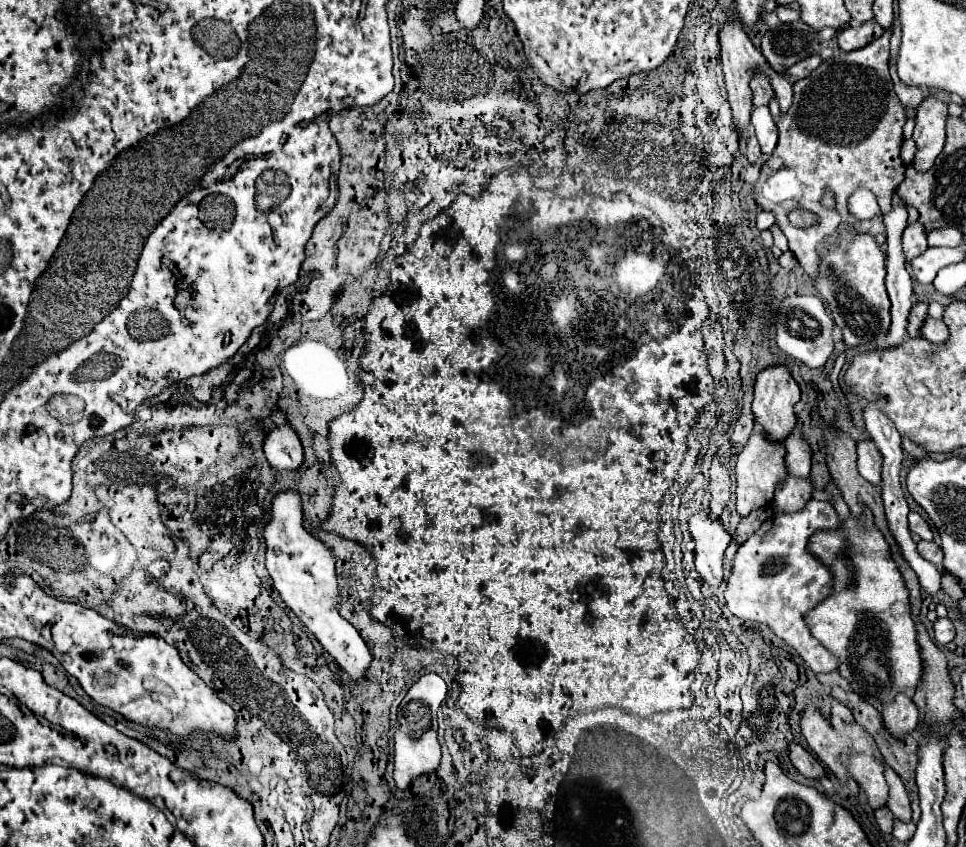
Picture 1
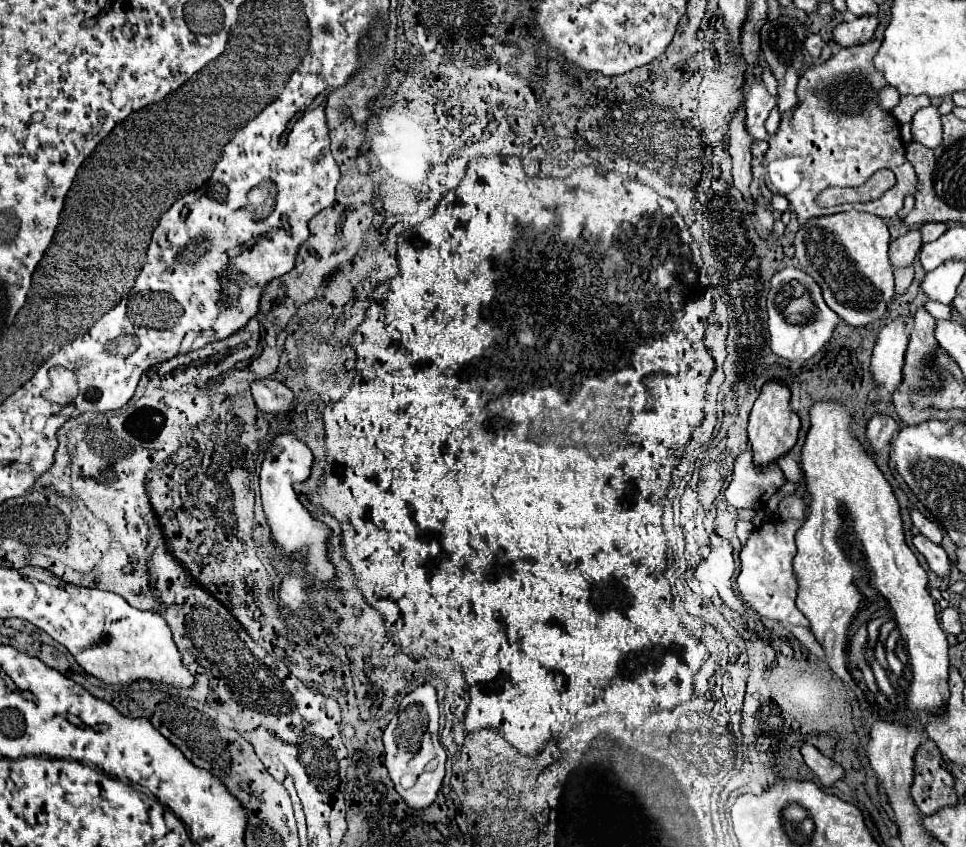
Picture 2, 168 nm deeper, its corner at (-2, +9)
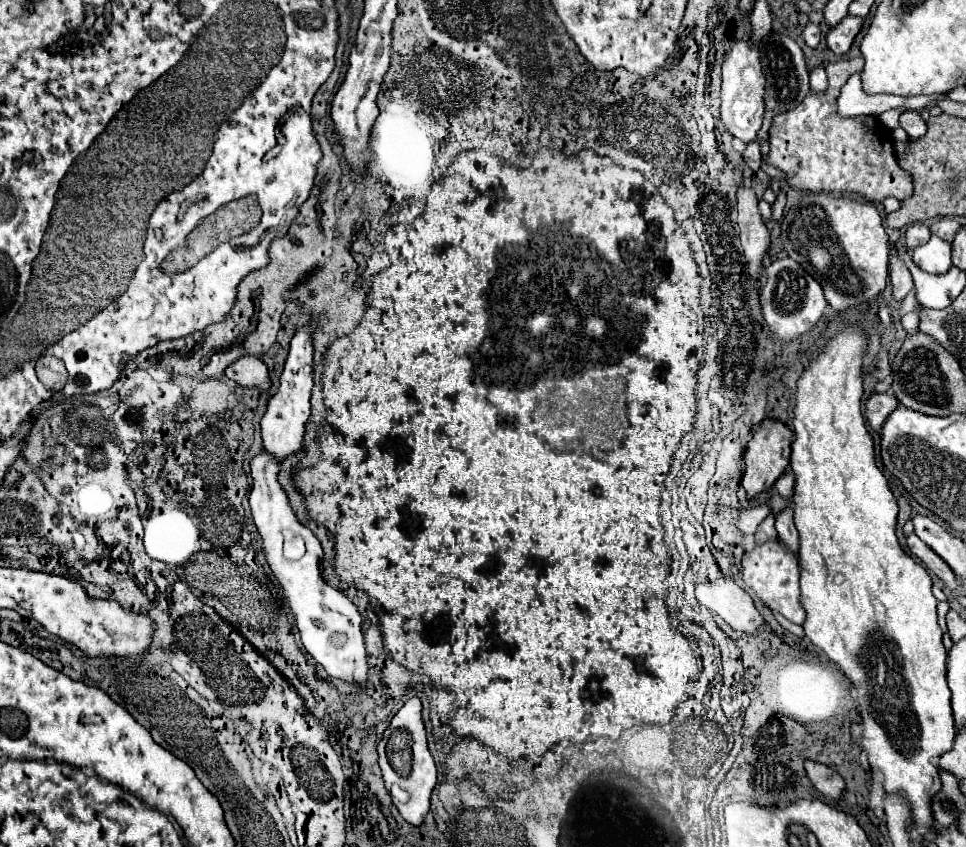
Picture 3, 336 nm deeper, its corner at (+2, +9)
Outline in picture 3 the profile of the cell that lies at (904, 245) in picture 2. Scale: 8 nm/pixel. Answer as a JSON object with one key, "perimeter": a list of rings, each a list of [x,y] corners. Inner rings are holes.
{"perimeter":[[[890,248],[888,266],[890,266],[888,274],[890,274],[890,284],[892,284],[892,298],[894,300],[904,300],[904,296],[914,288],[914,284],[912,284],[910,270],[904,264],[904,260],[900,258],[896,248]]]}

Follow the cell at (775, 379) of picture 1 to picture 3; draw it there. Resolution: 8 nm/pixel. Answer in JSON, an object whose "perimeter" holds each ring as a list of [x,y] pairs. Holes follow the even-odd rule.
{"perimeter":[[[766,418],[760,424],[756,424],[752,428],[752,438],[746,444],[744,450],[744,476],[742,476],[742,486],[748,494],[748,498],[754,498],[754,494],[758,492],[766,492],[772,488],[772,484],[786,472],[786,468],[790,466],[790,446],[792,446],[792,430],[780,422],[780,420],[772,420]]]}

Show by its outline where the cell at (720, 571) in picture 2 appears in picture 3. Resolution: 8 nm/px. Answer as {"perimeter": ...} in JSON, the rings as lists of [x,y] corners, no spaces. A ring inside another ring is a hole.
{"perimeter":[[[720,576],[712,582],[696,584],[696,598],[710,612],[722,616],[734,630],[752,634],[762,624],[752,598],[732,578]]]}

